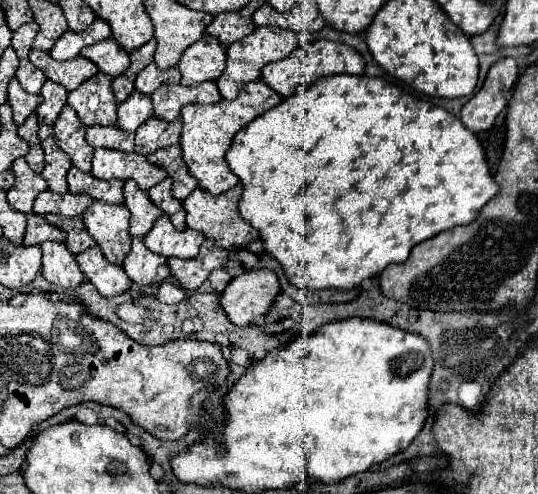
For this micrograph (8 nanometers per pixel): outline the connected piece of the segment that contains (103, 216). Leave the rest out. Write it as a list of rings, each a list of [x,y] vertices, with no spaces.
[[[93,201],[91,207],[81,215],[87,233],[101,247],[109,263],[121,265],[131,249],[129,235],[129,209],[123,205],[109,205]]]

